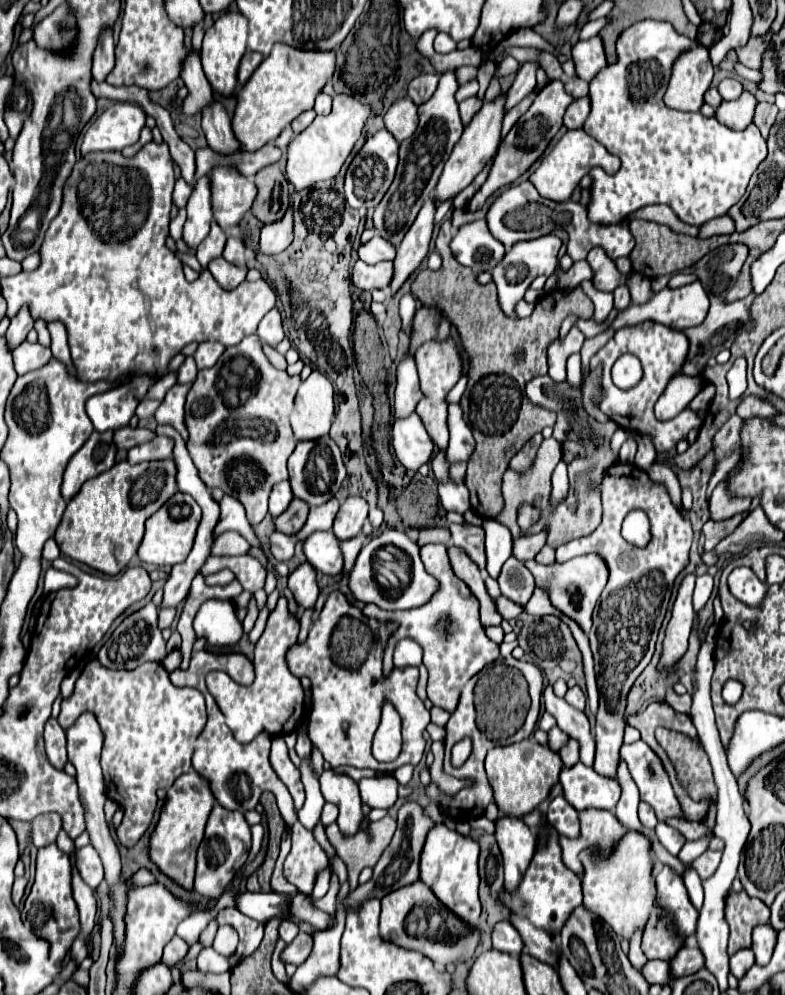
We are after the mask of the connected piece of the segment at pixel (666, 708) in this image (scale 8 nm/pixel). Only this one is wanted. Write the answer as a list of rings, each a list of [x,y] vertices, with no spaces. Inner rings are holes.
[[[665,700],[663,702],[653,702],[643,712],[627,716],[627,724],[639,728],[641,740],[645,740],[651,746],[651,750],[655,750],[655,752],[663,750],[659,746],[659,742],[655,740],[655,728],[657,726],[665,726],[665,728],[671,728],[671,730],[677,730],[677,732],[683,732],[683,734],[697,736],[691,718],[687,714],[675,712]]]

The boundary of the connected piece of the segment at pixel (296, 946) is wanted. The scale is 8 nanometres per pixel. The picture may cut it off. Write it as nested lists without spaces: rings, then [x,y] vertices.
[[[299,932],[297,938],[295,938],[287,948],[285,948],[285,952],[283,952],[283,960],[299,966],[299,964],[305,962],[305,958],[309,956],[311,946],[313,946],[311,936],[305,932]]]

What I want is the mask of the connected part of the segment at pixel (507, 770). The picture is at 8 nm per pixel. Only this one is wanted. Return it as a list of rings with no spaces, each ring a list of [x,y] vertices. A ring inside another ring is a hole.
[[[523,740],[509,746],[497,746],[489,750],[485,758],[485,770],[489,774],[489,782],[495,790],[495,802],[503,814],[523,818],[531,810],[535,810],[541,802],[545,802],[551,794],[551,788],[559,782],[559,774],[563,770],[561,756],[539,742]]]

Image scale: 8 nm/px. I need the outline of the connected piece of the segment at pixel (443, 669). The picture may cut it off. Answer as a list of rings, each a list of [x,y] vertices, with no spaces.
[[[425,544],[421,547],[421,558],[425,570],[439,582],[439,590],[433,594],[429,602],[413,610],[395,610],[395,612],[377,608],[375,604],[367,604],[363,608],[363,614],[367,618],[381,618],[399,624],[397,632],[393,634],[393,638],[389,638],[389,644],[385,648],[384,676],[388,676],[394,669],[393,653],[397,642],[403,638],[415,640],[423,648],[423,660],[429,670],[429,684],[427,684],[429,700],[433,702],[433,706],[453,712],[457,708],[461,688],[467,684],[471,676],[475,676],[487,664],[499,658],[499,646],[485,634],[485,628],[479,620],[477,598],[473,596],[469,586],[453,574],[447,558],[447,547],[443,544]]]

